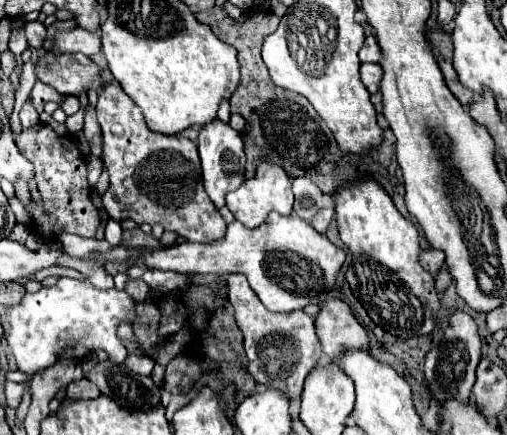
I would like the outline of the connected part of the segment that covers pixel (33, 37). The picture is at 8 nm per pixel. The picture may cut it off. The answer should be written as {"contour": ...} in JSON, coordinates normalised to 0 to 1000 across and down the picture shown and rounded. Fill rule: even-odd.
{"contour":[[[55,51],[47,60],[47,78],[51,78],[51,92],[55,92],[55,106],[63,110],[79,110],[87,87],[91,87],[91,64],[79,55],[79,51]]]}

